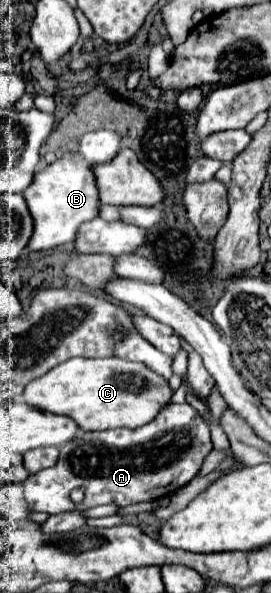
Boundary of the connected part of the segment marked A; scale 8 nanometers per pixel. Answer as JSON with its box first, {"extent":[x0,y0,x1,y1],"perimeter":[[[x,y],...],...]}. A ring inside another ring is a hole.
{"extent":[20,402,210,514],"perimeter":[[[188,402],[172,404],[148,422],[148,426],[138,430],[80,430],[68,446],[60,448],[60,462],[56,462],[52,470],[40,470],[40,474],[32,474],[20,482],[22,496],[28,510],[46,514],[86,510],[100,504],[128,506],[152,502],[162,496],[172,496],[188,484],[202,468],[210,450],[210,428],[200,412]],[[74,488],[84,490],[84,500],[78,504],[70,498]]]}

